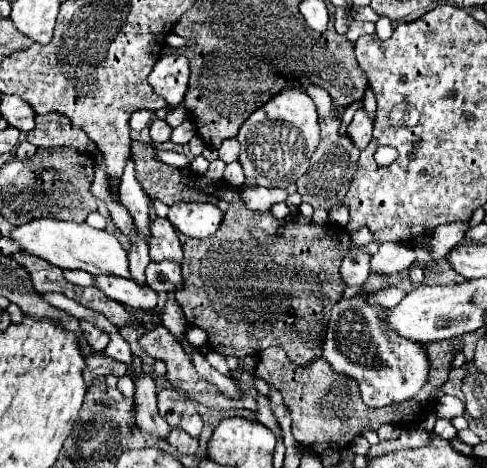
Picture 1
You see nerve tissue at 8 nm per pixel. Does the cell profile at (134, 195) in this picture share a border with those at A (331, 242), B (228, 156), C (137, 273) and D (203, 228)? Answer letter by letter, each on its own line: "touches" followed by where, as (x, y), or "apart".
A: touches (138, 181)
B: apart
C: touches (142, 237)
D: apart

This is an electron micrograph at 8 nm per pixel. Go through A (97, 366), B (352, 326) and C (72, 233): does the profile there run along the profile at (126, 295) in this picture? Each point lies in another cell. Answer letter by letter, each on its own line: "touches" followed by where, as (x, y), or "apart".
A: apart
B: apart
C: touches (112, 274)

